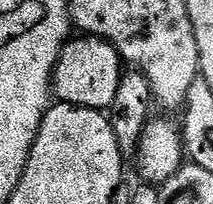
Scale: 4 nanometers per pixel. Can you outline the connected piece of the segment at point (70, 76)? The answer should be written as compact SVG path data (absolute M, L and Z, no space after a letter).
M77 35L66 41L65 46L61 48L57 66L53 68L53 93L58 102L66 105L78 105L88 109L107 111L111 107L111 103L115 103L115 95L119 92L122 76L123 62L120 55L117 54L117 49L110 41L103 37Z

